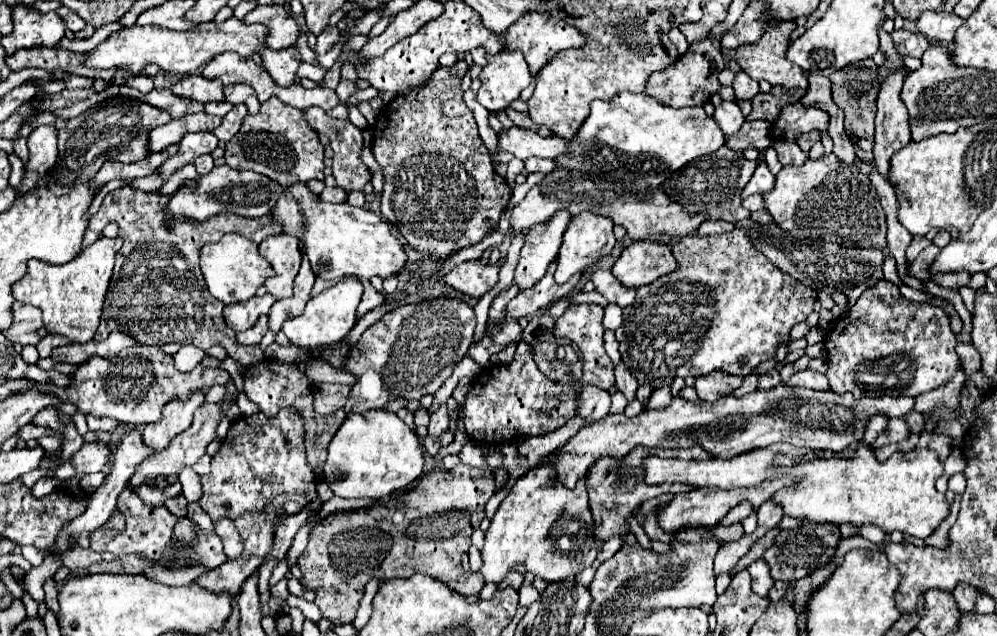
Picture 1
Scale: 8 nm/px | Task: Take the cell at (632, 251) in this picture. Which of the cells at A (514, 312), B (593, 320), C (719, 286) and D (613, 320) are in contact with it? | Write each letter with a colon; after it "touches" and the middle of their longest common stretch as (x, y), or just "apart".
A: apart
B: apart
C: touches (666, 273)
D: apart

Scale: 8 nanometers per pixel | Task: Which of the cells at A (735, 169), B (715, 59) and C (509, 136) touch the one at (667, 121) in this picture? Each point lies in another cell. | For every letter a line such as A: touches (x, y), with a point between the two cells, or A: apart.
A: touches (692, 161)
B: touches (669, 105)
C: touches (563, 152)

